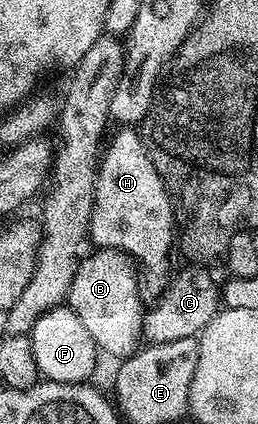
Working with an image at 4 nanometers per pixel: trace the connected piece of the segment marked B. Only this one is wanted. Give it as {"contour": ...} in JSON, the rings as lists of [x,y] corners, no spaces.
{"contour":[[[97,248],[92,252],[94,254],[86,253],[77,265],[67,305],[83,320],[83,328],[91,332],[91,340],[95,340],[102,355],[124,360],[137,353],[145,332],[147,310],[141,301],[139,270],[124,250]]]}

